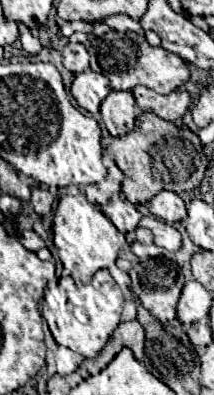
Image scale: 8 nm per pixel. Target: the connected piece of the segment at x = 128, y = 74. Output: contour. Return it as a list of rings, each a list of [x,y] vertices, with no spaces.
[[[107,32],[101,38],[91,38],[89,44],[91,70],[109,78],[113,90],[133,90],[135,86],[147,86],[159,94],[171,94],[189,80],[189,68],[177,54],[151,46],[143,34],[135,32]]]

